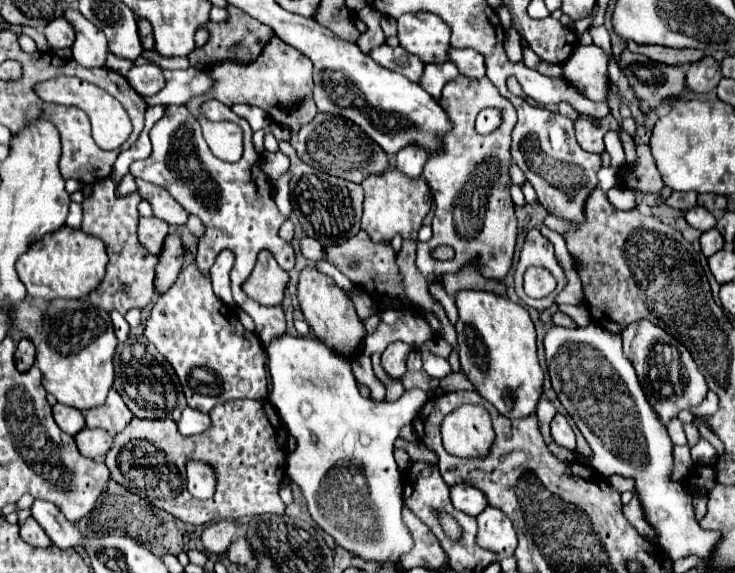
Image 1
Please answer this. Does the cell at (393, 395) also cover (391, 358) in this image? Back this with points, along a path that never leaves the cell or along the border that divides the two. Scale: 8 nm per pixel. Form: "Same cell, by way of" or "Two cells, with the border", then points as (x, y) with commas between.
Two cells, with the border (381, 354), (383, 370), (393, 380), (401, 381)

